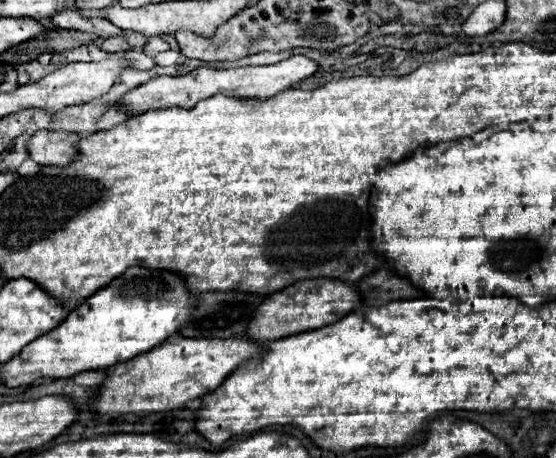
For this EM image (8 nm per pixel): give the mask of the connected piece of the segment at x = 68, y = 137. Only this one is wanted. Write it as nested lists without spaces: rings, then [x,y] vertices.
[[[37,131],[29,141],[29,155],[39,165],[69,165],[79,157],[79,133],[69,131]]]

